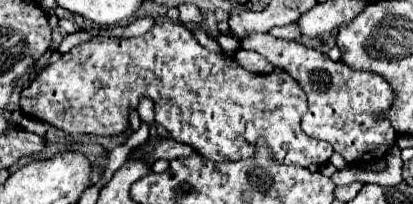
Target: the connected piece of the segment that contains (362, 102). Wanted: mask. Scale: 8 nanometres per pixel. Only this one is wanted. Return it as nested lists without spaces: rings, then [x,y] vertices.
[[[246,33],[244,37],[238,37],[238,43],[242,49],[264,55],[274,67],[284,69],[292,79],[296,79],[308,97],[308,113],[302,117],[302,131],[314,139],[328,141],[334,151],[346,159],[346,163],[370,163],[372,159],[384,157],[396,143],[396,131],[392,125],[376,119],[380,113],[390,109],[390,101],[394,97],[390,85],[382,77],[354,71],[298,41],[276,39],[268,33]]]

